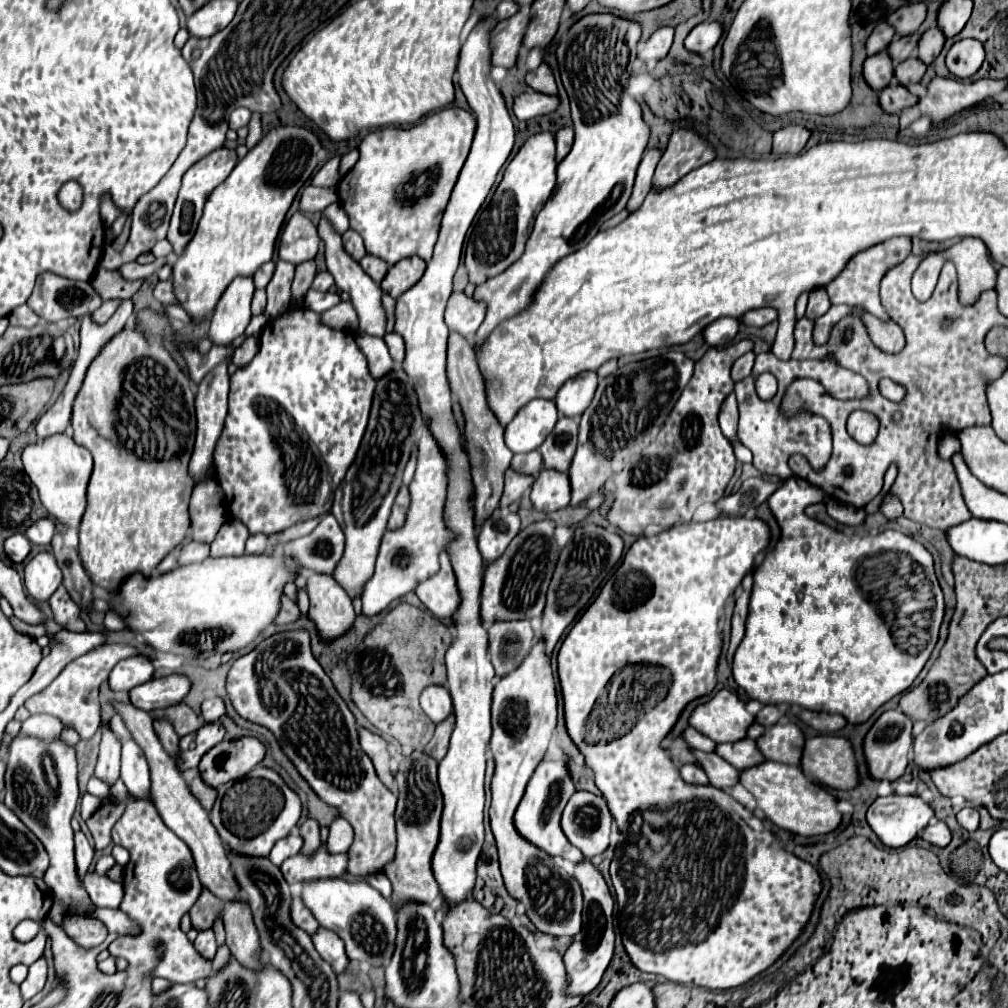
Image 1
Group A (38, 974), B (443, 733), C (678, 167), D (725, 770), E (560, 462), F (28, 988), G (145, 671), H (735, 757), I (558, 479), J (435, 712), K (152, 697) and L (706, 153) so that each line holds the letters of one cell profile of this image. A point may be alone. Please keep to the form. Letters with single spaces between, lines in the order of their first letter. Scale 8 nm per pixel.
A F
B
C L
D
E
G
H
I
J
K

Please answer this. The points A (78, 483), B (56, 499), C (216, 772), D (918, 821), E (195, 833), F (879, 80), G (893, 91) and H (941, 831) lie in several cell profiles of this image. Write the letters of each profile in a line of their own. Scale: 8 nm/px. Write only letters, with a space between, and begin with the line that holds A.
A B
C
D
E
F
G
H

